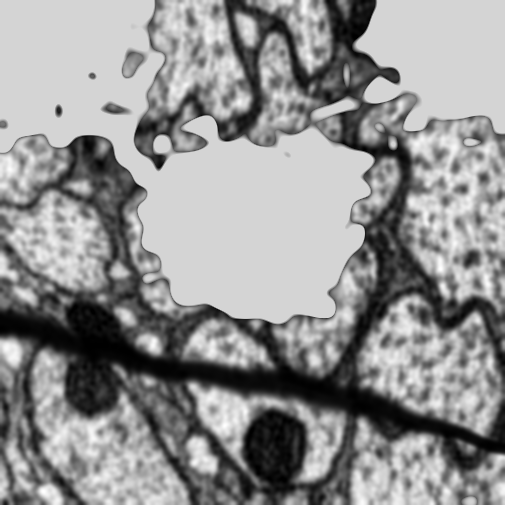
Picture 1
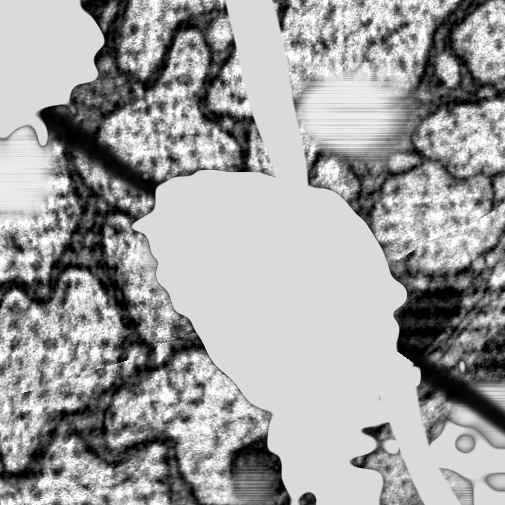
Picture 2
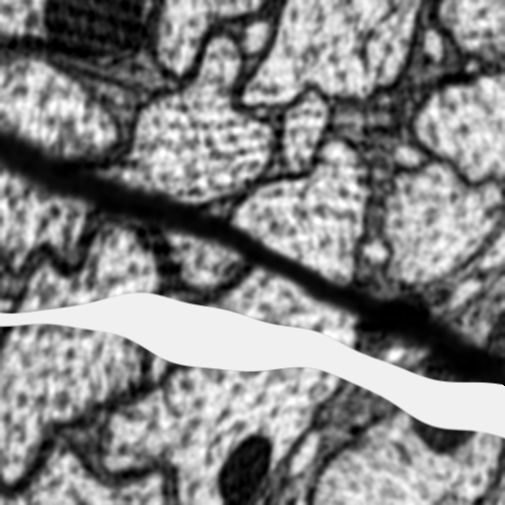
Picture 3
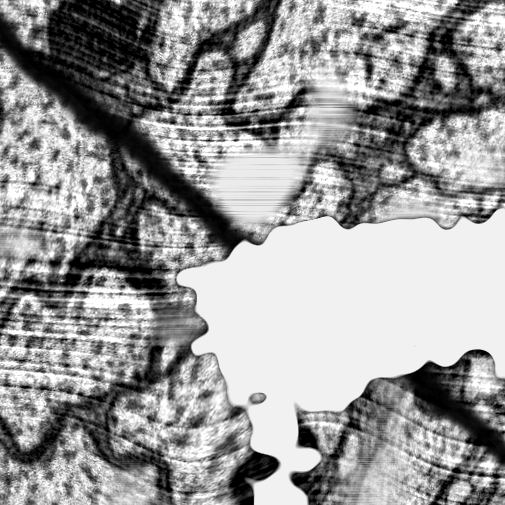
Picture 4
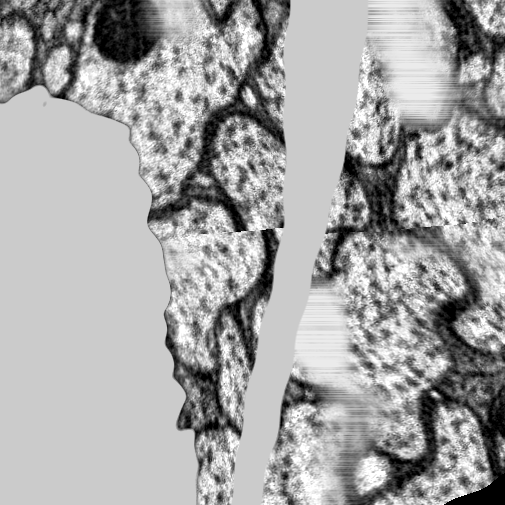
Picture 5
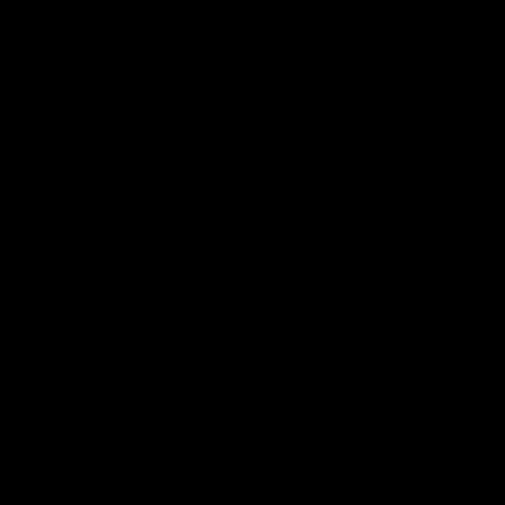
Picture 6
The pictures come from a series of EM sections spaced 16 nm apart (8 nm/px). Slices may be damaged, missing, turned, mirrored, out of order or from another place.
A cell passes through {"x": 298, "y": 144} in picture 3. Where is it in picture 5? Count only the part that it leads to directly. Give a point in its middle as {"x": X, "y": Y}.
{"x": 235, "y": 389}

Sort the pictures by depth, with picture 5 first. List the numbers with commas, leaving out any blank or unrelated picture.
5, 1, 2, 4, 3

